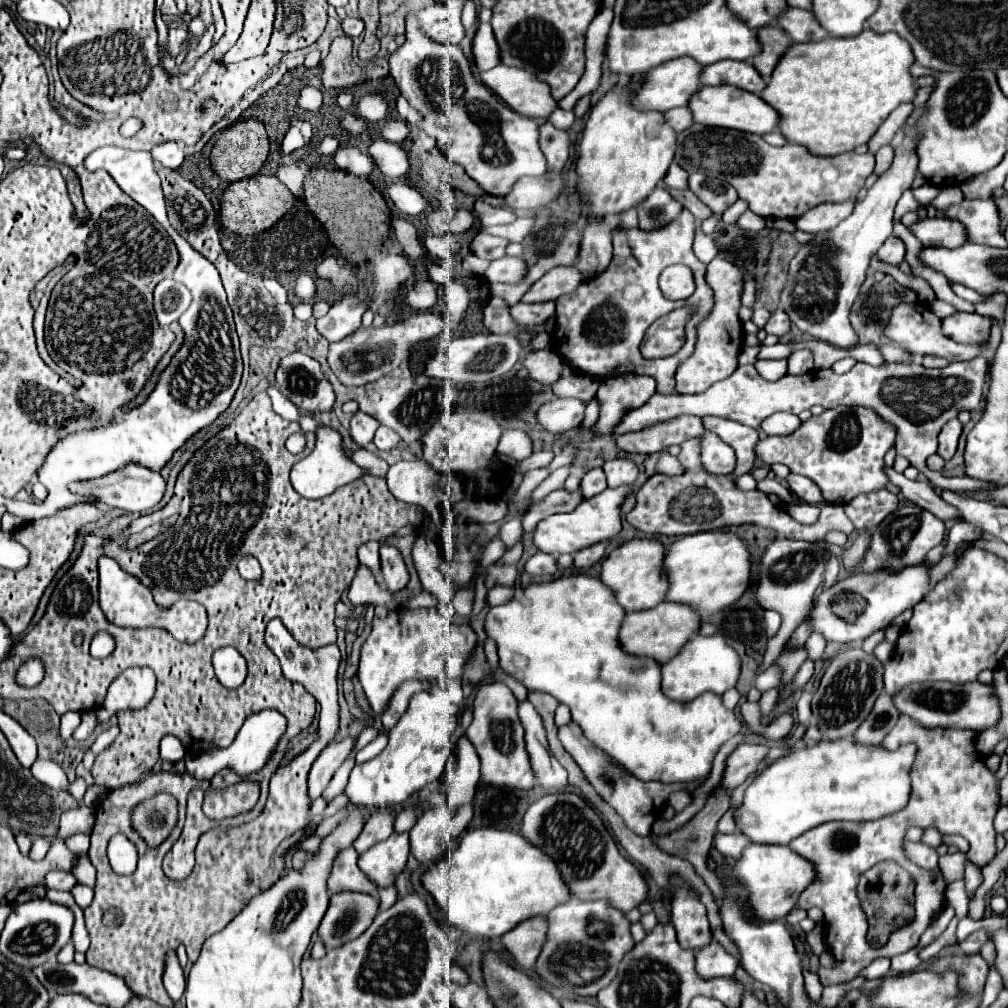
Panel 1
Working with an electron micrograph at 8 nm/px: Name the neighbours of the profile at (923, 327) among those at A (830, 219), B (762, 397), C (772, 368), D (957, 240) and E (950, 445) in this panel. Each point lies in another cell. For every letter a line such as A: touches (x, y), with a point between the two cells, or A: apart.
A: apart
B: touches (967, 360)
C: apart
D: apart
E: apart

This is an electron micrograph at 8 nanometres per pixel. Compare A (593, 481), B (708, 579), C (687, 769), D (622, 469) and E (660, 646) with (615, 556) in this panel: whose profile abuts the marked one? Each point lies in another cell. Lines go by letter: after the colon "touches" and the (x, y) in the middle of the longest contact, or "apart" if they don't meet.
A: apart
B: touches (666, 572)
C: touches (614, 594)
D: apart
E: touches (647, 608)

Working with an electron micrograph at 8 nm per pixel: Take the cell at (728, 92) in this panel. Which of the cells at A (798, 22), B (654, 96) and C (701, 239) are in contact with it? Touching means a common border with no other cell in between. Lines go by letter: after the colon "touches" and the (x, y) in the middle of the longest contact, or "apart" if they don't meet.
A: apart
B: touches (694, 95)
C: apart

